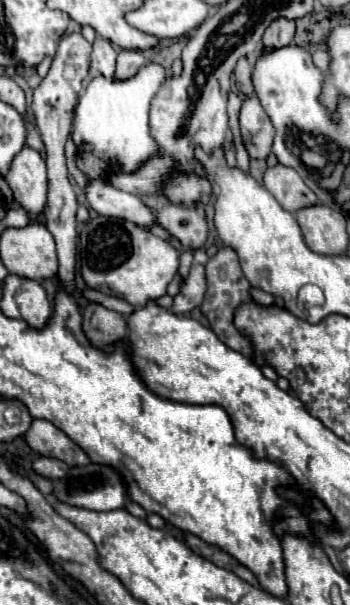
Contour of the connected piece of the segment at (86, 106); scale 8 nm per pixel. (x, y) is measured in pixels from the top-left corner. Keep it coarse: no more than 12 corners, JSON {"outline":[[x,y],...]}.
{"outline":[[158,63],[94,77],[74,107],[78,151],[124,173],[160,151],[148,131]]}

